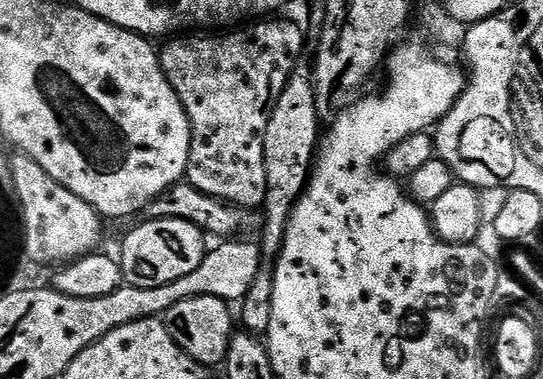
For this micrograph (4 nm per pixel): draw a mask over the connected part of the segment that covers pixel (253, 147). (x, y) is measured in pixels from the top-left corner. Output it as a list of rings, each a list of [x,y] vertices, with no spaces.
[[[260,19],[247,27],[224,31],[219,35],[180,35],[169,40],[165,49],[159,50],[162,71],[170,87],[174,87],[192,128],[187,184],[245,211],[259,210],[264,204],[266,123],[270,123],[278,95],[282,95],[293,71],[301,64],[300,52],[304,49],[304,33],[294,22],[272,20],[276,19]]]

